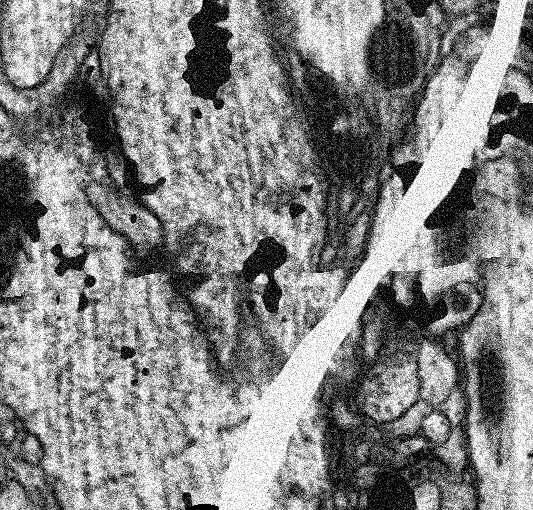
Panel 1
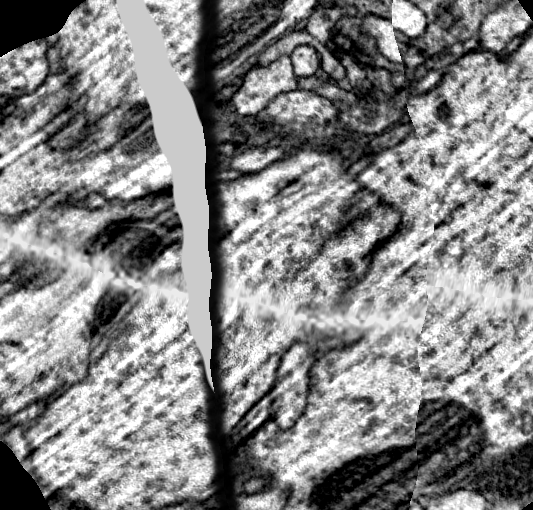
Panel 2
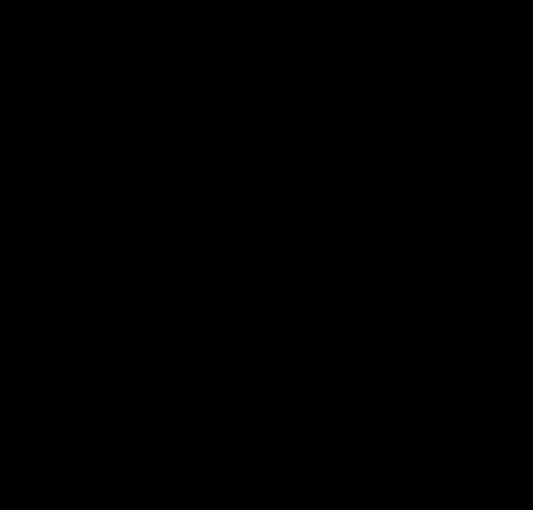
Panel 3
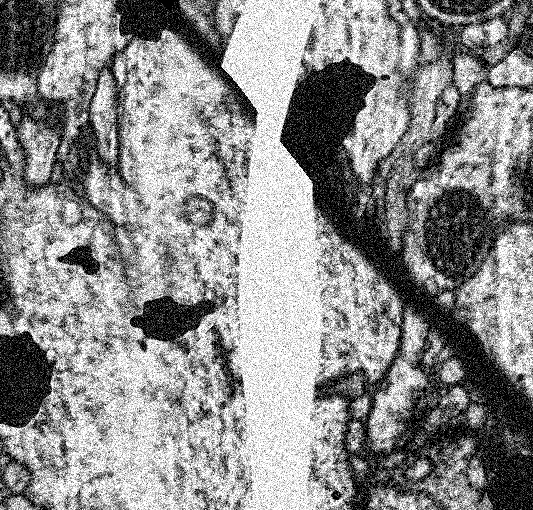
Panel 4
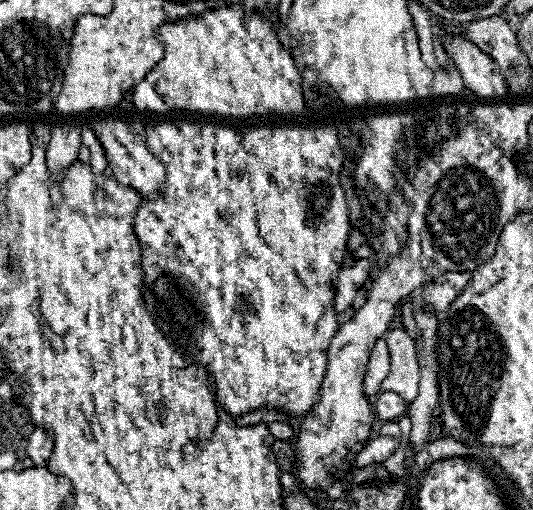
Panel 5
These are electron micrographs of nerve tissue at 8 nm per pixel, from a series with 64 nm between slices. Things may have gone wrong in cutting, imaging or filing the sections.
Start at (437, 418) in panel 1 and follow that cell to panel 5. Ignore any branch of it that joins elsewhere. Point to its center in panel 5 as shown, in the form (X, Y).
(389, 406)

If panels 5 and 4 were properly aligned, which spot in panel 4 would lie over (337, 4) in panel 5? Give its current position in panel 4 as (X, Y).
(337, 3)

